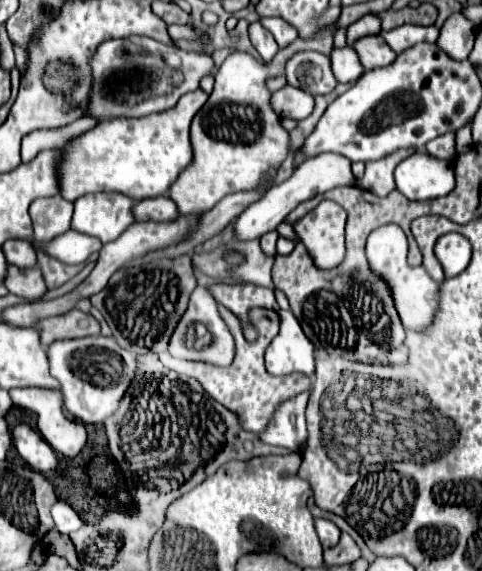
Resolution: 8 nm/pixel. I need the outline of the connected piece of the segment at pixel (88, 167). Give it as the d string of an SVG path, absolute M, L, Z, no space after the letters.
M197 89L179 99L179 103L163 115L141 119L113 119L95 125L91 131L67 143L67 163L63 163L63 197L77 201L83 195L99 191L117 191L133 199L151 199L167 195L177 177L191 165L193 147L189 127L195 113L207 101L207 93Z

